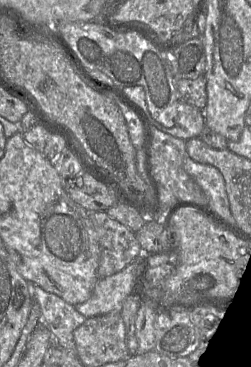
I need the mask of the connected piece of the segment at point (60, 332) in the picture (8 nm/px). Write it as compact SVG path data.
M28 282L33 300L40 307L42 324L50 331L53 342L61 349L75 351L74 330L83 324L87 317L60 296L44 290L34 282Z

